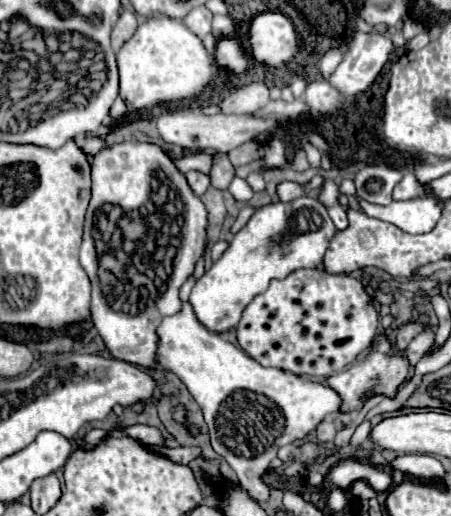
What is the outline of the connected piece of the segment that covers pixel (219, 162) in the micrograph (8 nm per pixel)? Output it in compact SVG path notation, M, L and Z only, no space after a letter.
M206 149L206 153L214 153L216 155L216 165L210 173L210 185L216 187L216 189L228 189L232 177L234 177L234 167L232 163L228 161L226 155L214 151L214 149Z

